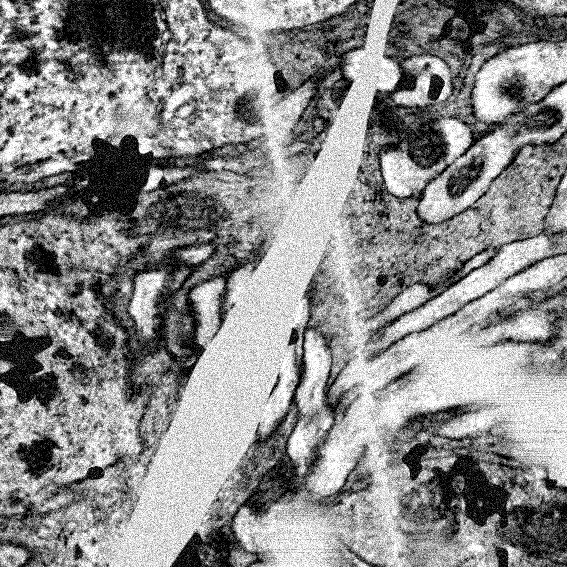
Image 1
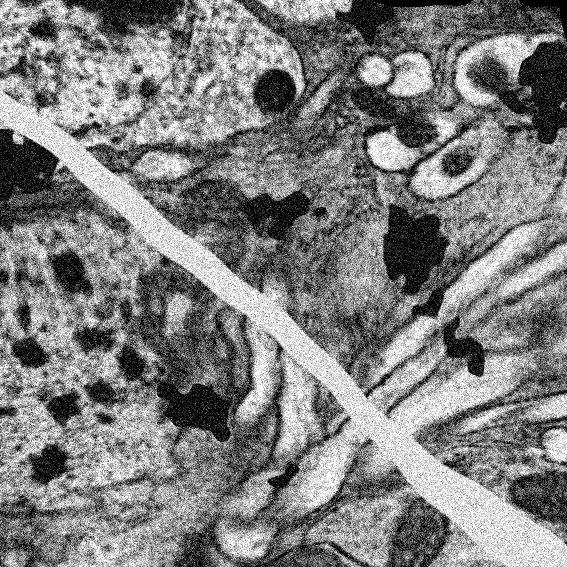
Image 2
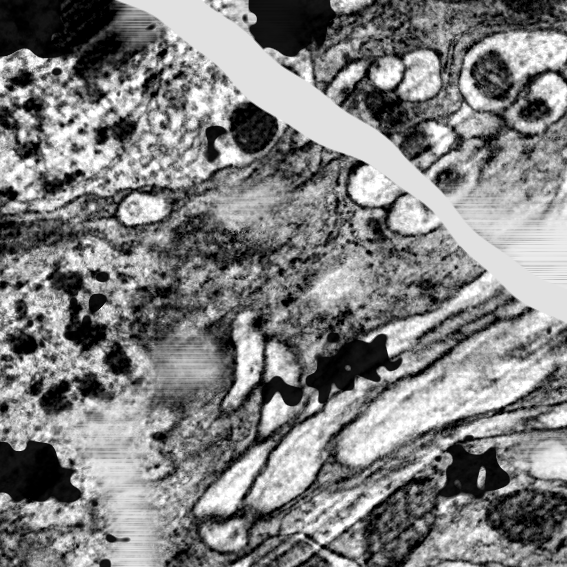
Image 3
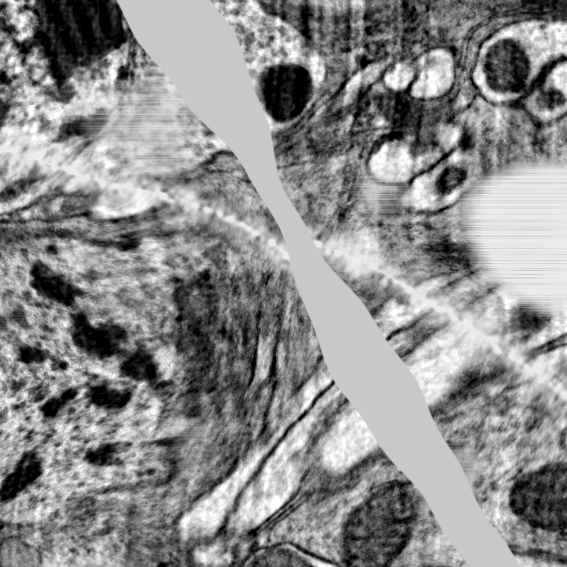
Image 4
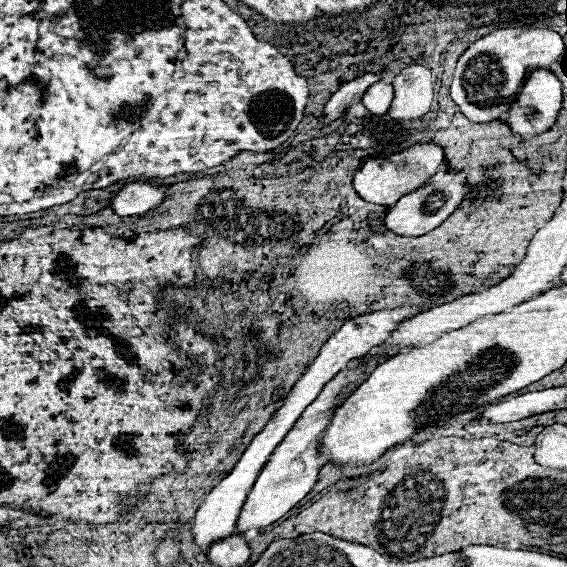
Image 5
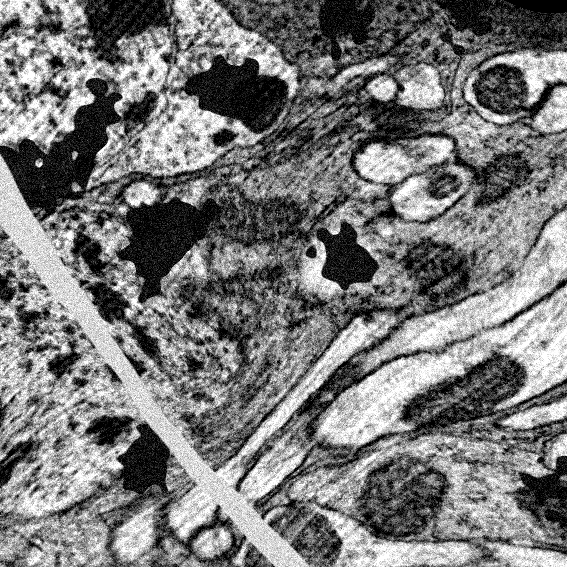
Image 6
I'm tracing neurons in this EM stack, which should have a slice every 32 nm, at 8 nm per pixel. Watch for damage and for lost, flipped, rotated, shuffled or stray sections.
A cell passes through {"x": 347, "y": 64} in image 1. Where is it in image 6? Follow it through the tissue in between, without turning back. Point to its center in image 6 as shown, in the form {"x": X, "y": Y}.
{"x": 383, "y": 89}

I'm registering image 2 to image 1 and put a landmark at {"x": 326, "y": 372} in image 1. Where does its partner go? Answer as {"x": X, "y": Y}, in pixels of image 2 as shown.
{"x": 314, "y": 392}

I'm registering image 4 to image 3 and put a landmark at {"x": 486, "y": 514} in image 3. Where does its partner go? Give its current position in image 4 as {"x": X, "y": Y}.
{"x": 510, "y": 496}

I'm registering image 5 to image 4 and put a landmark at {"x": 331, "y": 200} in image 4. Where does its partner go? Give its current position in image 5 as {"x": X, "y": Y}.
{"x": 319, "y": 214}

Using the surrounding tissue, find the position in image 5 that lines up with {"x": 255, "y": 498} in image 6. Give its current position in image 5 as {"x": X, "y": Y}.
{"x": 255, "y": 528}

